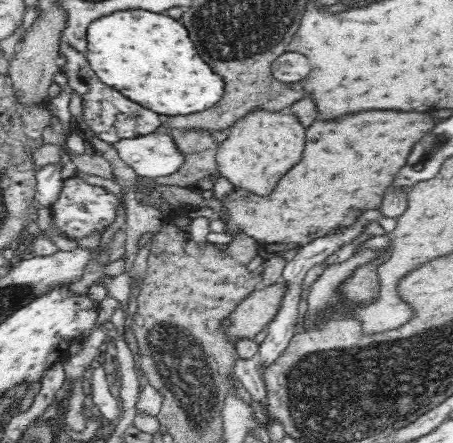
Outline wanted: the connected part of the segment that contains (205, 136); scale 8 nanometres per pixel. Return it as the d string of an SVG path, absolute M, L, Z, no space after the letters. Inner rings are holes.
M175 128L171 136L184 155L184 164L176 174L154 178L152 182L188 188L208 174L219 175L216 154L219 144L228 136L227 130Z

